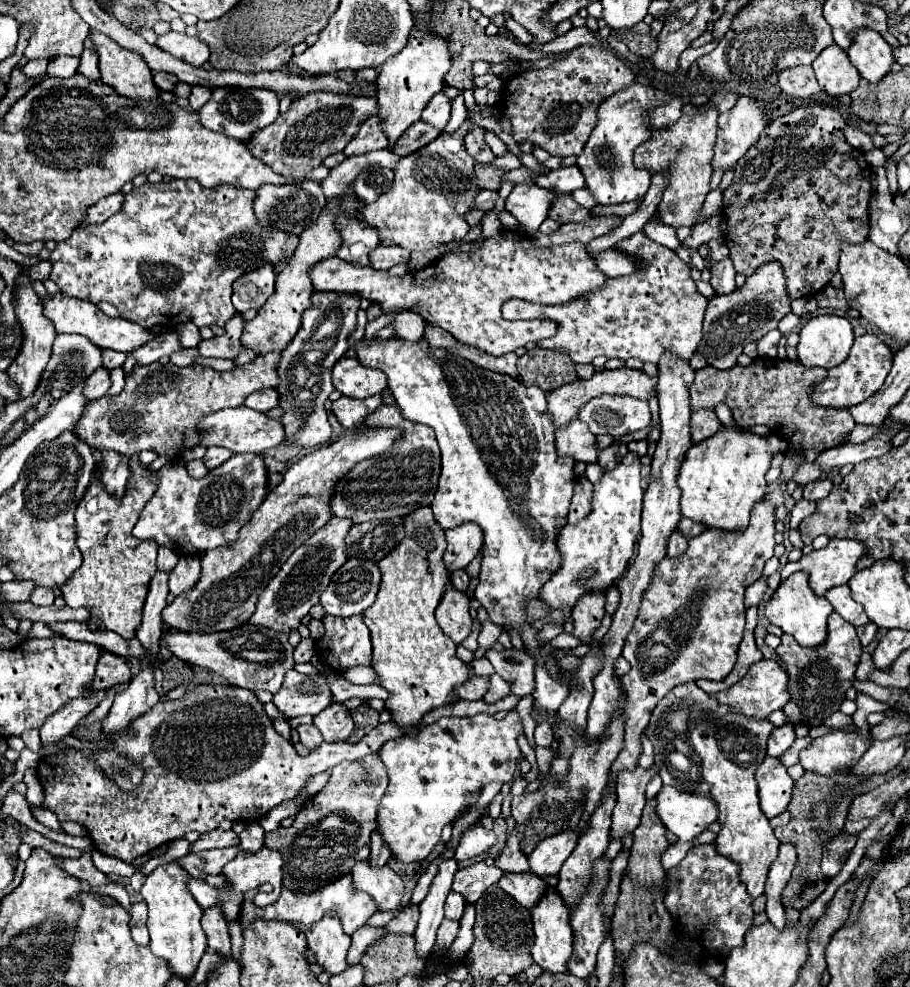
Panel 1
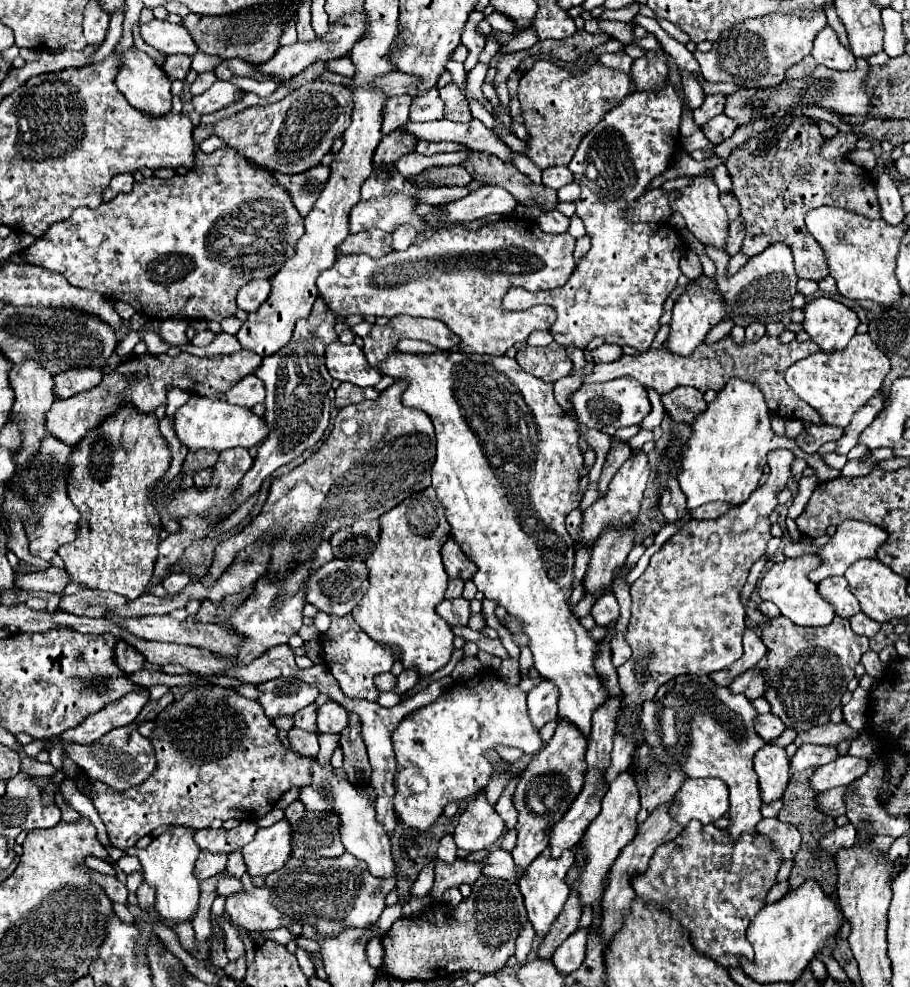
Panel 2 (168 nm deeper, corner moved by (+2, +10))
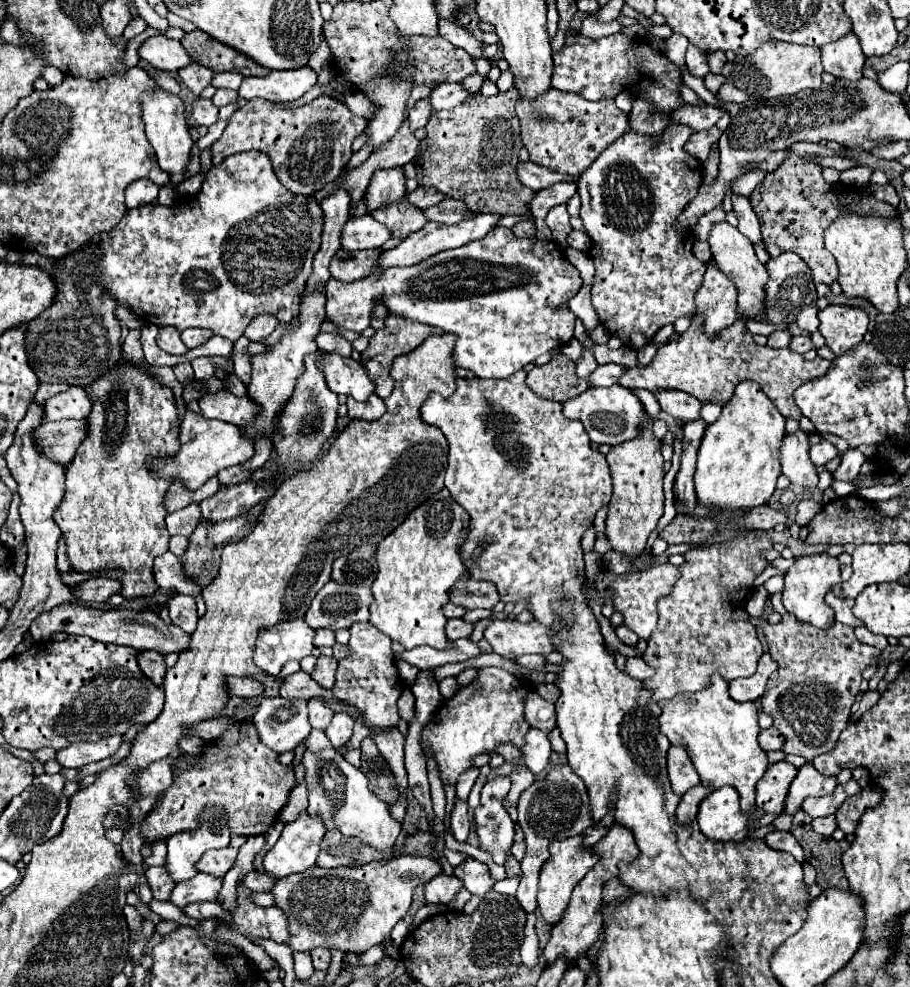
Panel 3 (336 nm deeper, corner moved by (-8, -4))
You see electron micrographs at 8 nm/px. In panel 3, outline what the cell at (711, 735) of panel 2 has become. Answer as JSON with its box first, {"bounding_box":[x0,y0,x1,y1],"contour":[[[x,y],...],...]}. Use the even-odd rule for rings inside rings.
{"bounding_box":[659,675,769,813],"contour":[[[713,675],[709,687],[699,693],[679,693],[673,699],[661,701],[659,725],[671,743],[687,747],[691,761],[701,777],[701,783],[713,789],[731,785],[741,795],[743,813],[755,807],[755,785],[769,767],[765,751],[759,747],[757,707],[753,703],[735,703],[729,697],[729,683],[721,675]]]}

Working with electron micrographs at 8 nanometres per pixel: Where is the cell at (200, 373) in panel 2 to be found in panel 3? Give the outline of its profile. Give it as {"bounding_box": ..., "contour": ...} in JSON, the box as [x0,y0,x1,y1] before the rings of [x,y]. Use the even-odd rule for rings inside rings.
{"bounding_box":[33,421,87,467],"contour":[[[55,421],[55,423],[43,423],[35,427],[33,431],[35,443],[41,449],[41,453],[67,467],[71,463],[71,455],[75,455],[75,447],[85,439],[87,425],[83,421]]]}

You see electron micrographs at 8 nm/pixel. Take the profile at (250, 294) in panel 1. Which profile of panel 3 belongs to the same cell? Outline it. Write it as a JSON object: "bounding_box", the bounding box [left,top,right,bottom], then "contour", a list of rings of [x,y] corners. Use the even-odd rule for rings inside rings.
{"bounding_box":[245,315,275,341],"contour":[[[261,315],[259,319],[253,319],[251,325],[245,329],[245,337],[249,341],[263,341],[273,333],[275,325],[275,319],[271,319],[269,315]]]}

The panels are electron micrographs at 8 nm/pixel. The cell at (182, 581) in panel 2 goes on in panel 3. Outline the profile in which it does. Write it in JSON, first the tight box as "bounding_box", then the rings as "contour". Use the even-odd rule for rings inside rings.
{"bounding_box":[167,593,199,633],"contour":[[[177,593],[169,599],[167,609],[169,609],[169,617],[171,617],[173,625],[181,627],[187,633],[193,633],[197,629],[199,615],[197,615],[197,605],[195,605],[193,597]]]}

